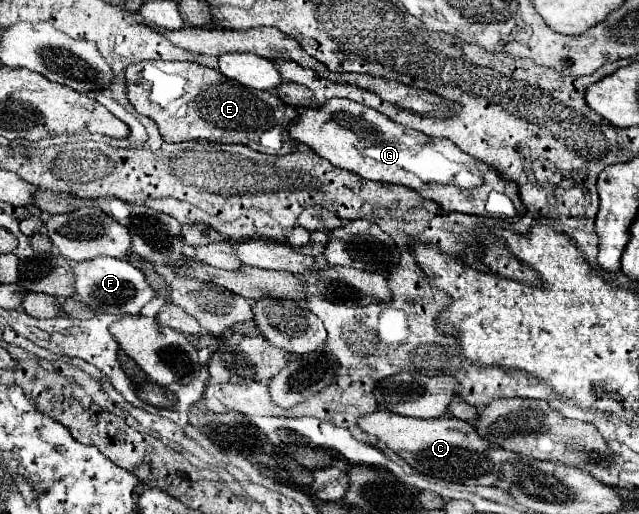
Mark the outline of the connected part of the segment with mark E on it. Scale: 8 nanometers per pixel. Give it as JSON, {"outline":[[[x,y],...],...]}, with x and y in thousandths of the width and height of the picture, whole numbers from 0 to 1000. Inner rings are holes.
{"outline":[[[222,119],[197,130],[197,189],[219,224],[235,228],[257,274],[282,278],[294,270],[319,270],[332,278],[376,278],[404,290],[404,263],[429,243],[444,251],[435,302],[463,290],[463,278],[448,263],[451,239],[466,224],[454,204],[438,204],[441,232],[429,228],[429,185],[419,177],[388,173],[363,154],[354,154],[338,134],[316,130],[300,119]]]}

